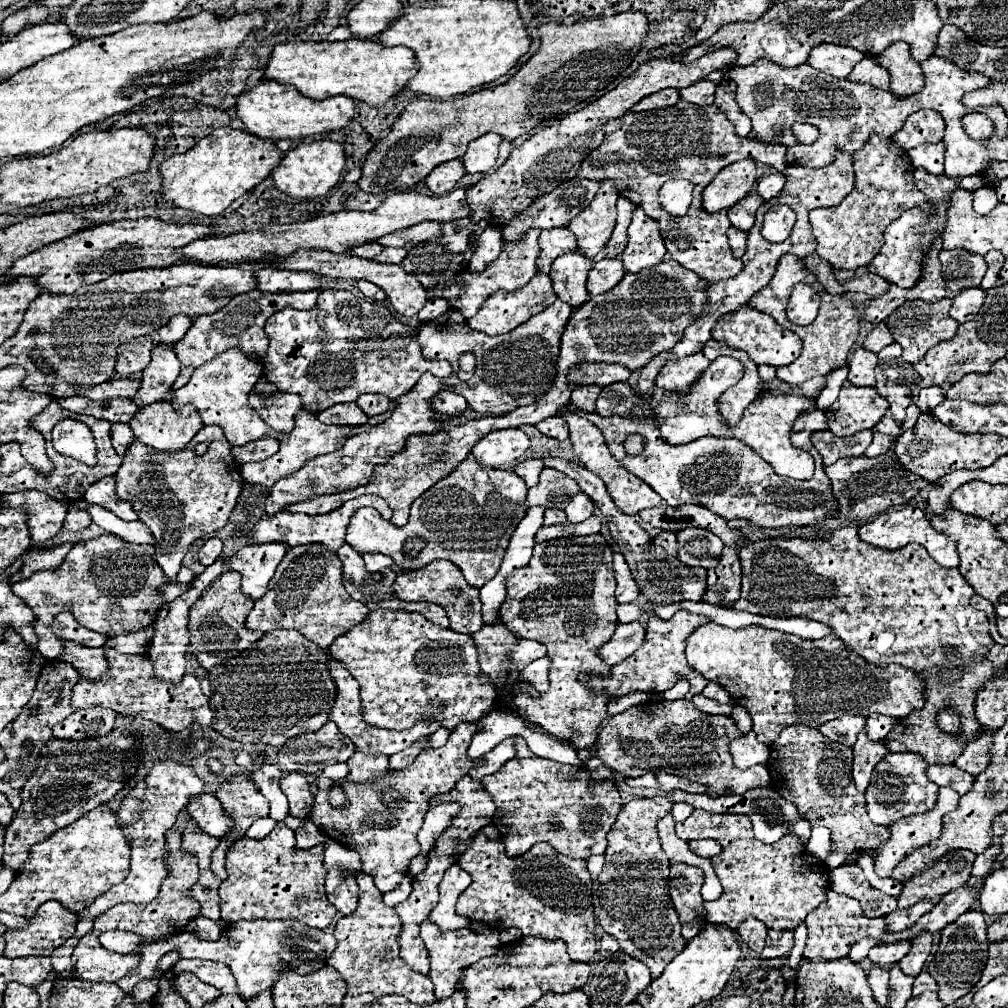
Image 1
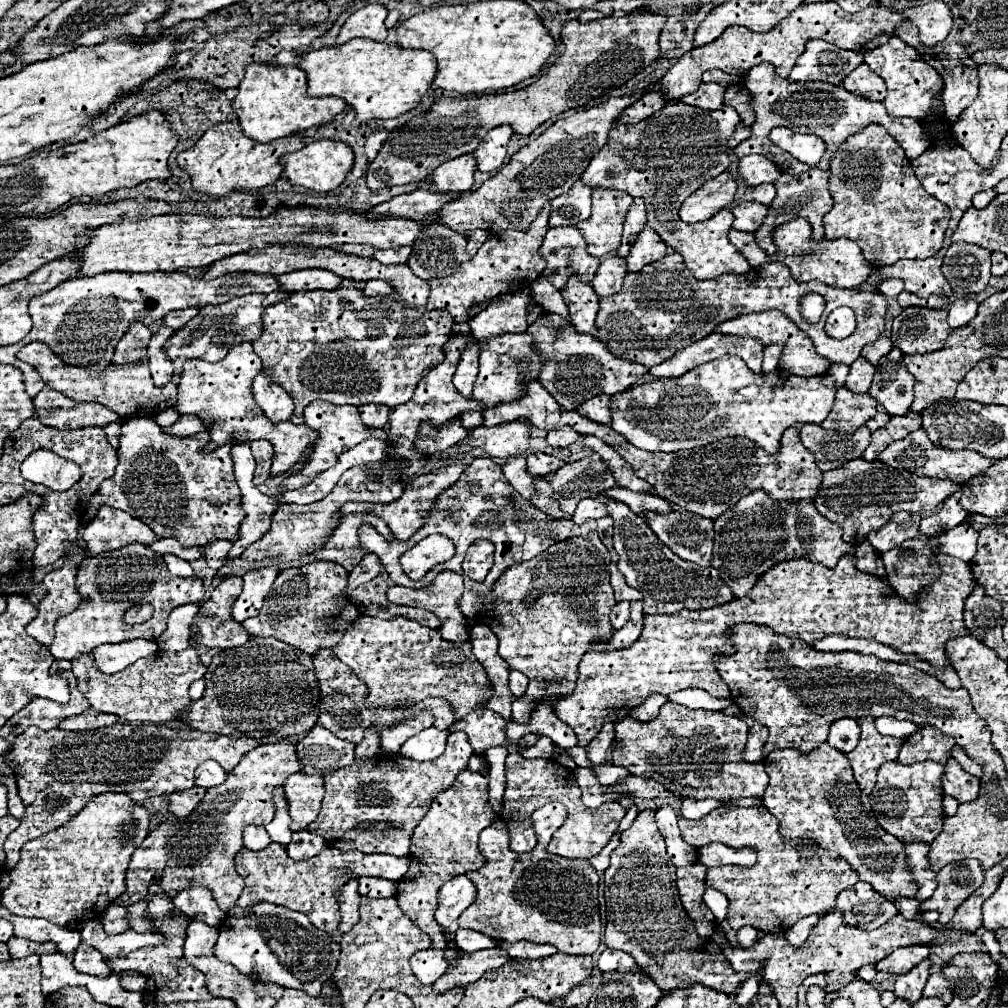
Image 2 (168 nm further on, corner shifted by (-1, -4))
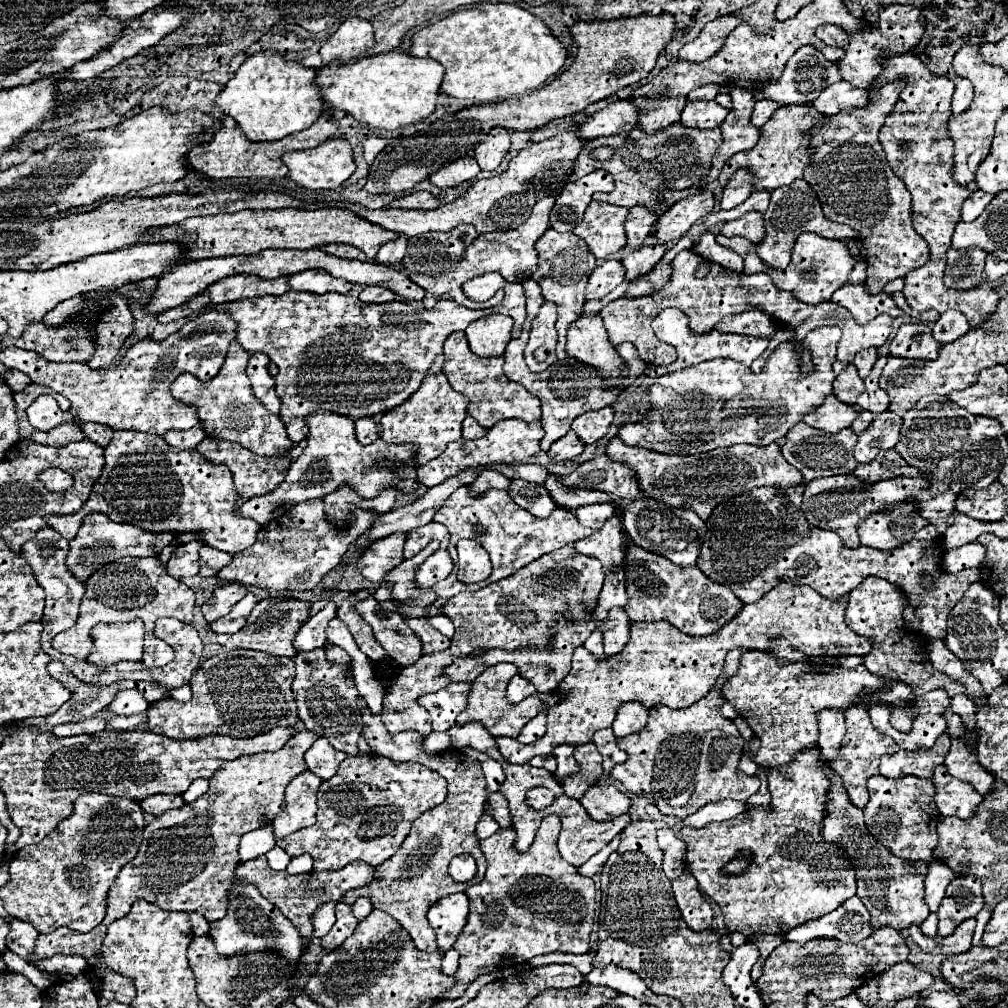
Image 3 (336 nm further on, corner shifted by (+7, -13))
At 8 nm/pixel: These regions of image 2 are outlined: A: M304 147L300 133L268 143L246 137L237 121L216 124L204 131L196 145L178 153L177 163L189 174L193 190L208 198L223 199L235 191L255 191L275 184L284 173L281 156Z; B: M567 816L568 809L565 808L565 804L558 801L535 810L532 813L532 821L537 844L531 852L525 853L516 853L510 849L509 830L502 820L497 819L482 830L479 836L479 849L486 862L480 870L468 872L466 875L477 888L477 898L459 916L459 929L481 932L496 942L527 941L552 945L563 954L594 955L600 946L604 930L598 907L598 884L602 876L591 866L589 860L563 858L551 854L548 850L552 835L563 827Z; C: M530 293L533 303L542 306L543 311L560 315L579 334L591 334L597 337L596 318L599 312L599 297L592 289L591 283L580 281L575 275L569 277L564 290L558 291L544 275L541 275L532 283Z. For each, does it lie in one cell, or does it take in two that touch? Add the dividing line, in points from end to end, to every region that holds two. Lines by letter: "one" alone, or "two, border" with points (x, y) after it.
A: one
B: one
C: two, border (561, 291), (560, 295), (568, 311), (568, 321)

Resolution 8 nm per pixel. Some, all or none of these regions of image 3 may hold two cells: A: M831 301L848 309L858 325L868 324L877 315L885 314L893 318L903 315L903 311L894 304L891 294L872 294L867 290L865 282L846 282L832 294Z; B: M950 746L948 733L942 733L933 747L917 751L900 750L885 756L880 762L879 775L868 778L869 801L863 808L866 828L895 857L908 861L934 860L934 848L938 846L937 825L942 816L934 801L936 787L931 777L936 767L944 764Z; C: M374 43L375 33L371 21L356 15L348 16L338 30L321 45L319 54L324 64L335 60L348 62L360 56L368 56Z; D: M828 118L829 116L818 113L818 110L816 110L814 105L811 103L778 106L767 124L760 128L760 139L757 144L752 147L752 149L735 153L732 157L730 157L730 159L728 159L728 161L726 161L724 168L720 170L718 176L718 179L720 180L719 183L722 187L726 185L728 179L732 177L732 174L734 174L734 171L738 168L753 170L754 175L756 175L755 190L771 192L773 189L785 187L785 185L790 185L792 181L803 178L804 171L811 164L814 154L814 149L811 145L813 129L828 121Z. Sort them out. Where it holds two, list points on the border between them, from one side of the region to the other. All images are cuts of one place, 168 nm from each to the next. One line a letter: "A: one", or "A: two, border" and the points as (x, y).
A: one
B: two, border (879, 774), (893, 778), (905, 774), (930, 778)
C: one
D: one

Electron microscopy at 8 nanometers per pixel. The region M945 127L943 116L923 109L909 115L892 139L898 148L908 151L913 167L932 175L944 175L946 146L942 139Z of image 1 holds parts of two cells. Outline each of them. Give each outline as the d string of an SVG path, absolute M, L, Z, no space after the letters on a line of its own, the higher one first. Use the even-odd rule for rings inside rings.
M923 109L909 115L892 139L898 148L908 151L922 144L942 142L945 127L943 116L933 110Z
M944 142L937 144L922 144L908 150L912 166L916 169L923 169L932 175L944 175L943 160L946 146Z

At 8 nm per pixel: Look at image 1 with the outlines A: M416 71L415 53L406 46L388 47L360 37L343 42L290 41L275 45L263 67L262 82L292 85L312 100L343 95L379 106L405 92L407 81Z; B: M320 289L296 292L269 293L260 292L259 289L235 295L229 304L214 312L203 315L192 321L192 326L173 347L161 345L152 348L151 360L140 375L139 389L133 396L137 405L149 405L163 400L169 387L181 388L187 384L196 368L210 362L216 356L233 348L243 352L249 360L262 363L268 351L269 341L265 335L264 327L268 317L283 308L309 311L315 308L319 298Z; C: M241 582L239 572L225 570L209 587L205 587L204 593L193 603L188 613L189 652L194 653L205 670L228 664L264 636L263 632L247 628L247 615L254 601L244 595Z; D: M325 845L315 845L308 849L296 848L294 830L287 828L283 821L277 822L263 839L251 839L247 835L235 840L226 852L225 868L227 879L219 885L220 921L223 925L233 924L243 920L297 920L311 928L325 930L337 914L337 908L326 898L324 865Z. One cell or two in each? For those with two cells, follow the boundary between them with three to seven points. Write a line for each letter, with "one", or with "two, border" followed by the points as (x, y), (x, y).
A: one
B: two, border (172, 347), (179, 363), (179, 372), (172, 382), (172, 386)
C: one
D: one

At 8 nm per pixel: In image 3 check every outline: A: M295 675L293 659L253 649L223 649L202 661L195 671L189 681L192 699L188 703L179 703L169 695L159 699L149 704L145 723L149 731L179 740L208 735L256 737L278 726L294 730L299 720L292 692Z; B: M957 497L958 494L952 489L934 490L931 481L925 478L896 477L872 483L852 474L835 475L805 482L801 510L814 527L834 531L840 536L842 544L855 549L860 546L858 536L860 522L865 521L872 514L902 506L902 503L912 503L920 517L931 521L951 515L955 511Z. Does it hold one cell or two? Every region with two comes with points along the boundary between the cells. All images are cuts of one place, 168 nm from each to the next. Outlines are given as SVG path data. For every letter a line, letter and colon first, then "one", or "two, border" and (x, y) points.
A: one
B: one

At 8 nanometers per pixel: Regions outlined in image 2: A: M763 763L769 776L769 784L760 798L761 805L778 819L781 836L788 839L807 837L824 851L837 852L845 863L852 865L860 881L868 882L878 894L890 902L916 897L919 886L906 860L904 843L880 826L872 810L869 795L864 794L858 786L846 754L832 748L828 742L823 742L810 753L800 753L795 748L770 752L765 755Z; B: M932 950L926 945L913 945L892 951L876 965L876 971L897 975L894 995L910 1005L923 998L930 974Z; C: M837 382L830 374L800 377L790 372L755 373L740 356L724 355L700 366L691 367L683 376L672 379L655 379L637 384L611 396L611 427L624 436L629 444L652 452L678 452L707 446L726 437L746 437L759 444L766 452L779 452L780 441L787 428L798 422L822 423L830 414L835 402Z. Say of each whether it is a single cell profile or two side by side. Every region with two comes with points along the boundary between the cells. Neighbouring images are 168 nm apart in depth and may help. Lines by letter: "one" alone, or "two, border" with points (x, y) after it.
A: one
B: two, border (928, 960), (924, 959), (906, 972), (897, 975)
C: one

